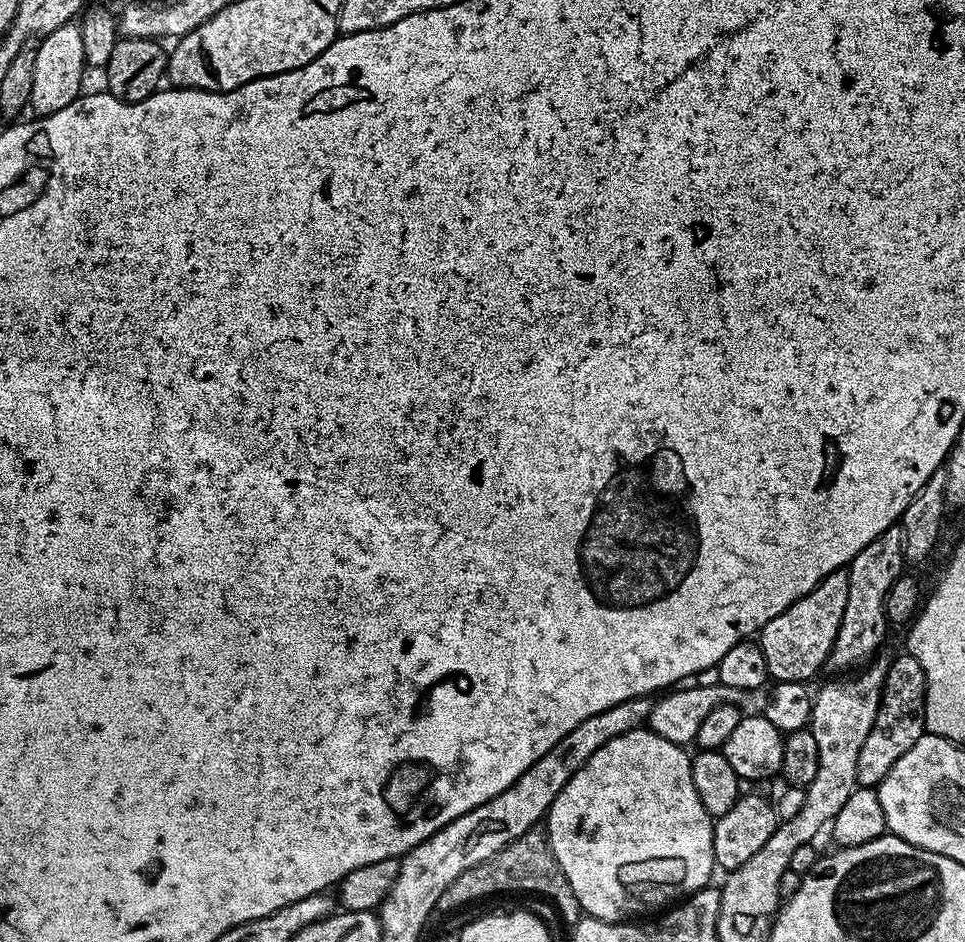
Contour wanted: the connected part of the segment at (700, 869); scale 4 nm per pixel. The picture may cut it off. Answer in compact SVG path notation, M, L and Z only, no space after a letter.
M639 730L624 732L618 738L606 742L606 746L602 746L590 758L586 758L586 762L582 762L582 766L578 766L578 770L574 770L574 774L570 774L566 786L562 786L558 798L551 806L551 816L550 839L555 844L558 858L566 870L566 878L570 878L570 886L574 886L574 894L580 903L581 913L588 920L597 920L600 924L636 922L667 909L673 902L680 902L696 895L707 885L704 883L707 882L708 875L712 872L712 863L717 863L718 860L712 833L714 813L702 802L698 790L694 790L694 782L690 782L687 751L681 745L670 742L666 738L651 736Z

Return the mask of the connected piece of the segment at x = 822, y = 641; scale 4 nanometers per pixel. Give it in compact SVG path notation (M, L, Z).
M851 563L838 566L814 586L802 598L798 598L786 610L782 610L762 633L765 650L769 652L773 673L777 676L794 676L804 678L815 668L824 653L828 651L828 643L836 629L842 606L846 602L846 594L850 594Z

